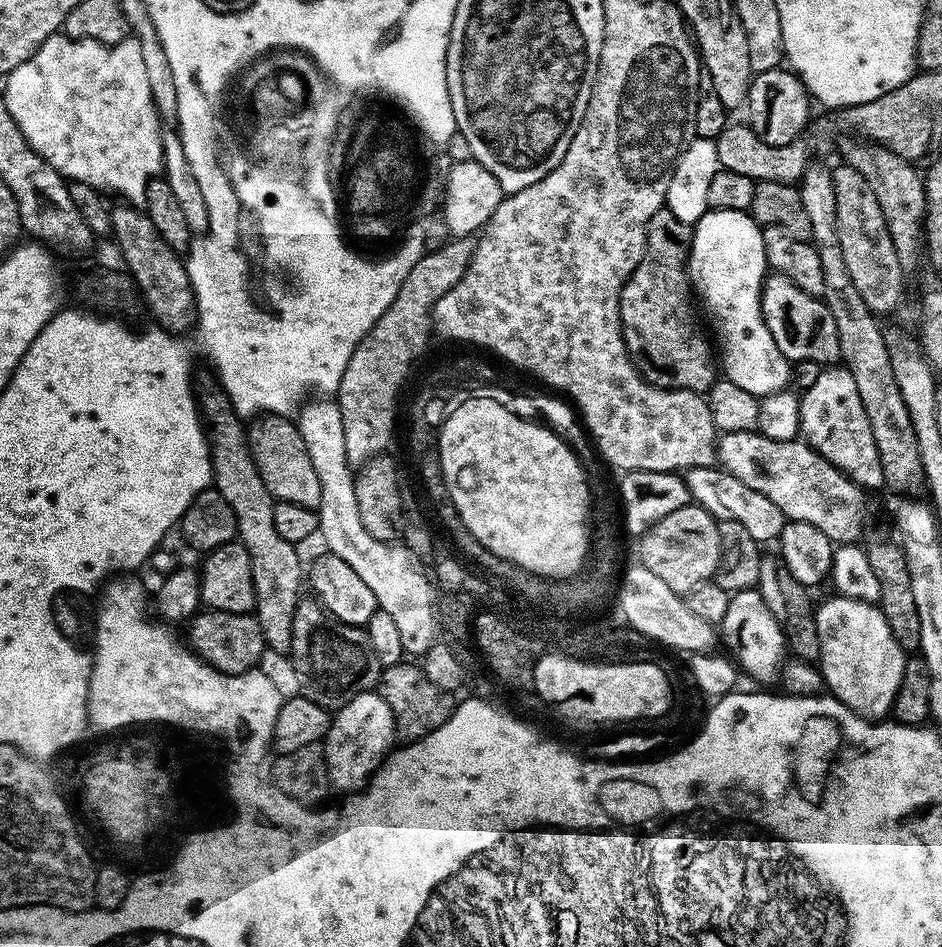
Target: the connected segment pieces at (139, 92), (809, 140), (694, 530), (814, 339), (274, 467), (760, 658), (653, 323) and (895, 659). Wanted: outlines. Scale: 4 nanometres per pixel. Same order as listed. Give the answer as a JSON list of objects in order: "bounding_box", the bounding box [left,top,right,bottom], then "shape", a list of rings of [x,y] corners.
[{"bounding_box":[2,34,164,206],"shape":[[[57,34],[46,38],[29,60],[7,73],[5,80],[8,81],[4,84],[2,103],[10,110],[14,122],[18,122],[26,142],[60,176],[69,182],[86,182],[86,186],[94,186],[105,194],[117,192],[133,206],[145,203],[146,186],[164,171],[164,132],[150,90],[150,78],[146,78],[139,39],[103,44]]]},{"bounding_box":[716,123,816,185],"shape":[[[729,123],[727,128],[716,139],[718,150],[718,162],[721,168],[734,170],[734,174],[746,174],[746,178],[757,182],[782,182],[783,184],[795,185],[803,181],[808,165],[813,163],[812,147],[816,140],[809,134],[801,134],[794,142],[786,146],[770,146],[770,142],[762,142],[758,134],[747,123]]]},{"bounding_box":[639,502,720,594],"shape":[[[690,502],[674,514],[666,514],[650,531],[639,537],[639,563],[644,564],[653,574],[658,574],[670,590],[686,594],[702,582],[713,579],[720,565],[720,525],[699,504]]]},{"bounding_box":[760,272,841,366],"shape":[[[780,272],[765,275],[764,284],[760,287],[760,309],[778,350],[790,362],[809,360],[821,366],[836,366],[841,363],[838,326],[834,326],[834,314],[830,314],[828,305],[818,296],[798,290],[790,278]]]},{"bounding_box":[246,415,322,510],"shape":[[[257,415],[246,428],[249,452],[262,482],[277,501],[294,502],[316,510],[320,506],[322,486],[314,471],[314,462],[310,462],[310,450],[306,450],[306,442],[302,442],[300,429],[290,421],[288,416]]]},{"bounding_box":[720,589,787,682],"shape":[[[748,589],[731,595],[729,609],[726,610],[726,618],[720,630],[723,644],[725,642],[731,651],[728,652],[744,672],[746,670],[760,682],[774,682],[779,677],[779,668],[787,653],[783,625],[770,614],[770,608],[763,601],[759,589]]]},{"bounding_box":[620,206,718,394],"shape":[[[667,206],[659,208],[658,211],[654,214],[654,218],[650,218],[650,222],[648,223],[648,233],[646,234],[646,246],[644,247],[644,257],[640,259],[640,265],[635,268],[632,272],[632,277],[627,280],[624,284],[624,289],[622,290],[622,294],[620,295],[620,327],[624,330],[624,345],[626,346],[626,350],[628,351],[628,357],[632,359],[632,365],[636,367],[636,369],[640,372],[640,375],[644,377],[644,379],[650,381],[652,384],[657,384],[659,388],[685,388],[686,390],[690,390],[691,392],[699,392],[701,394],[707,393],[708,389],[711,388],[713,382],[718,379],[718,360],[717,357],[714,355],[714,348],[713,345],[710,343],[708,345],[708,340],[704,337],[704,332],[700,329],[700,324],[696,321],[696,312],[692,309],[692,300],[694,304],[694,289],[689,281],[688,278],[688,249],[692,246],[692,228],[689,225],[684,224],[681,220],[676,218],[672,211],[668,209]]]},{"bounding_box":[816,594,906,721],"shape":[[[832,594],[829,600],[821,604],[819,601],[816,625],[820,643],[818,667],[827,691],[864,719],[883,721],[896,705],[906,652],[894,638],[879,607],[865,600]]]}]

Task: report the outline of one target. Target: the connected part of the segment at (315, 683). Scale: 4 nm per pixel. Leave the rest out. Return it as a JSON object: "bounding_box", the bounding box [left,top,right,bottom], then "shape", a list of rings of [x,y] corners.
{"bounding_box":[292,598,382,710],"shape":[[[300,598],[293,610],[292,668],[296,671],[299,695],[329,710],[339,710],[363,692],[379,685],[382,666],[363,627],[334,619],[315,598]]]}

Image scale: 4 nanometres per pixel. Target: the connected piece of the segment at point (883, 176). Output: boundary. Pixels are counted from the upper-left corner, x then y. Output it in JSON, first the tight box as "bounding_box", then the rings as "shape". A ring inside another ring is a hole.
{"bounding_box":[840,138,924,266],"shape":[[[844,138],[840,144],[843,163],[854,166],[858,174],[870,182],[870,190],[874,190],[878,198],[878,206],[882,206],[882,214],[886,214],[886,226],[890,236],[894,238],[894,250],[898,250],[901,264],[911,266],[916,255],[922,252],[924,235],[924,181],[917,165],[908,163],[898,154],[880,144],[873,144],[863,138]]]}

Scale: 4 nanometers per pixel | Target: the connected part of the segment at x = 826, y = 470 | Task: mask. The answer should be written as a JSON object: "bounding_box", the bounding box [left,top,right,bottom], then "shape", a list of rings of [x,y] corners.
{"bounding_box":[716,430,868,545],"shape":[[[759,430],[726,432],[719,437],[716,454],[719,467],[734,474],[734,478],[746,482],[750,490],[766,494],[766,498],[770,498],[770,502],[774,502],[774,506],[778,506],[778,510],[782,510],[788,520],[810,522],[810,526],[818,526],[818,530],[822,530],[822,534],[826,534],[826,538],[830,538],[837,545],[855,544],[861,539],[859,536],[864,532],[864,519],[868,516],[868,504],[864,501],[865,489],[849,480],[843,472],[839,472],[829,460],[818,455],[803,439],[775,440],[766,438]]]}

